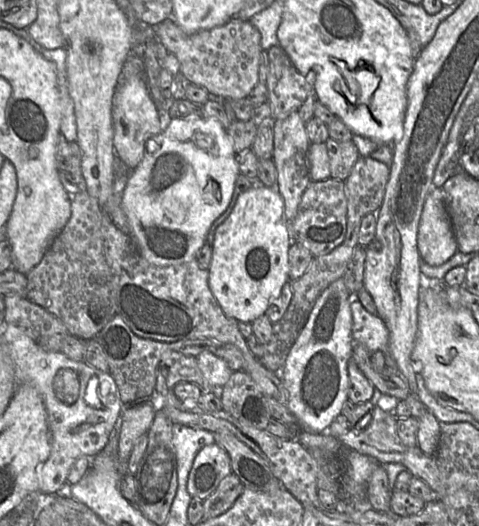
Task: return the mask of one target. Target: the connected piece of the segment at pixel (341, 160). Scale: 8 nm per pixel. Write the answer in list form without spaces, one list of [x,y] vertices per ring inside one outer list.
[[[329,137],[325,142],[330,163],[330,177],[345,181],[357,160],[359,151],[352,140],[338,142]]]

